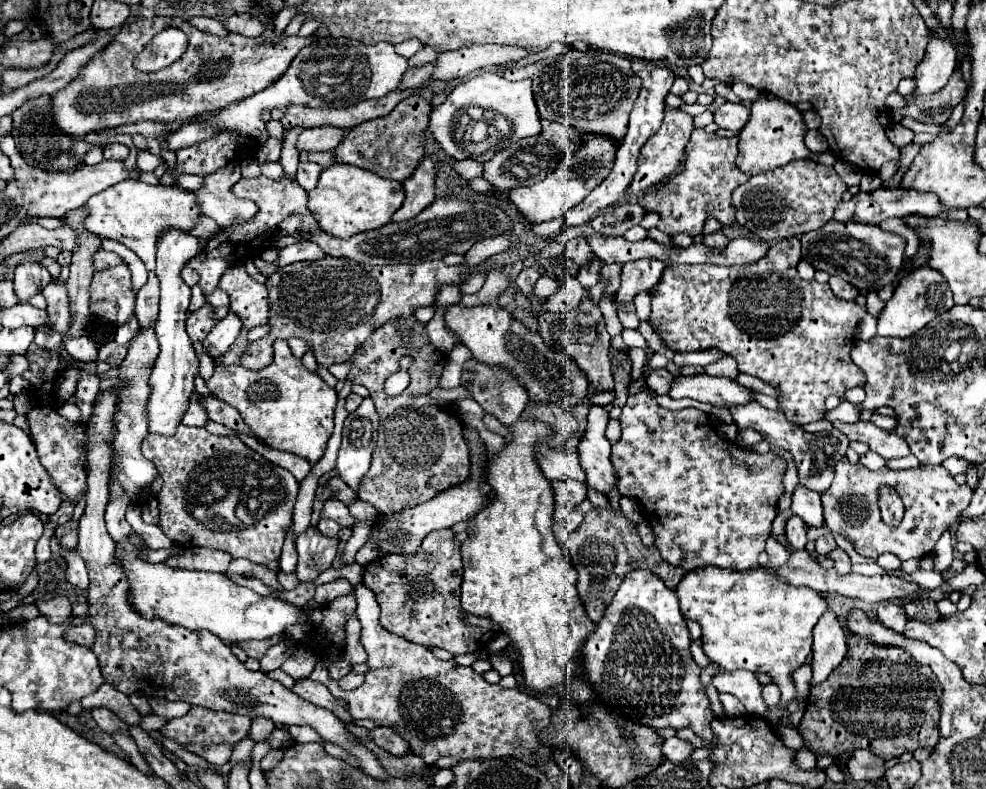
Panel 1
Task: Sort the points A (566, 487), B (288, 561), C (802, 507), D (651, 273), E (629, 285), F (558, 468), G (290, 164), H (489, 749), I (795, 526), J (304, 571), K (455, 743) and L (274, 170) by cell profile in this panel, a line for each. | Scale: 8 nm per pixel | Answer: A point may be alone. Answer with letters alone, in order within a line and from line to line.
A
B
C
D E
F
G
H K
I
J
L

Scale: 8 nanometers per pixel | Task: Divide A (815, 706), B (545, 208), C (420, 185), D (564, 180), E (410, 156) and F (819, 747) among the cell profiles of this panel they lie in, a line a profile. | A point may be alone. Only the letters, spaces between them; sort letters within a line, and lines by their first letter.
A F
B D
C
E

